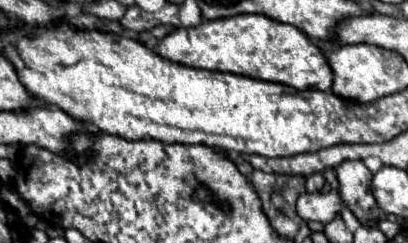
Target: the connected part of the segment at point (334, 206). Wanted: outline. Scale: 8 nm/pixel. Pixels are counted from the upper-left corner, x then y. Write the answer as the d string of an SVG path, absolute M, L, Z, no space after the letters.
M330 191L326 195L322 193L302 193L296 201L296 213L304 221L320 221L328 223L334 219L334 215L342 209L342 201L338 191Z

